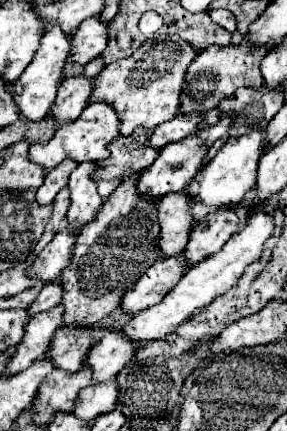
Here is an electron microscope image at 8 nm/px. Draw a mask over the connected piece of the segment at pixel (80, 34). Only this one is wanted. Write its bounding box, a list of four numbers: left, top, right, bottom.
[71,18,107,66]

